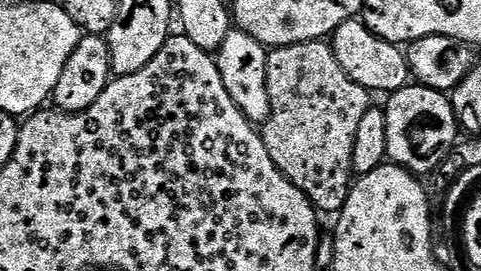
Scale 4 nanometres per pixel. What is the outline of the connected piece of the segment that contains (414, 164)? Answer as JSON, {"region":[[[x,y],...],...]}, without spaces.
{"region":[[[409,85],[400,91],[391,92],[387,99],[384,116],[388,159],[417,177],[424,177],[427,171],[435,172],[458,143],[458,124],[451,98],[443,91]]]}

